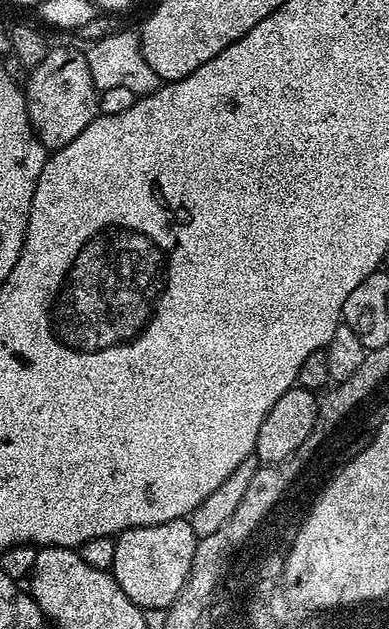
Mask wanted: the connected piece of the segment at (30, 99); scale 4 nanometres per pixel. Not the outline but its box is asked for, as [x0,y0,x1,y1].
[24,47,100,152]

